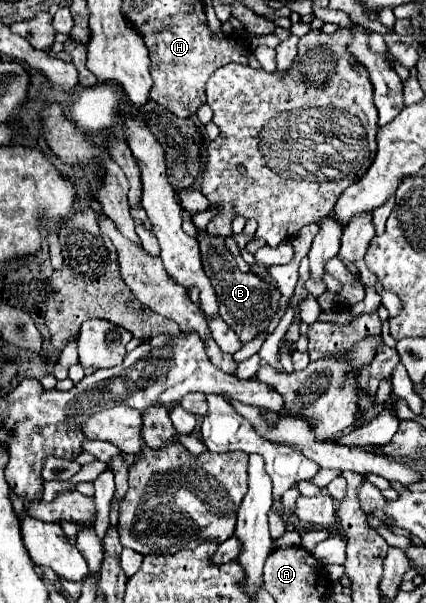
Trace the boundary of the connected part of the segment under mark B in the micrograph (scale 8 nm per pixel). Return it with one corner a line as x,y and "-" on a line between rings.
199,233
197,241
199,241
199,247
201,247
203,269
205,269
207,277
211,279
211,283
213,283
217,295
219,295
221,319
237,333
237,337
243,343
251,341
259,331
263,331
267,327
267,323
279,311
279,299
283,297
281,291
273,283
269,283
267,279
263,279
259,275
239,271
233,253
225,245
225,237

